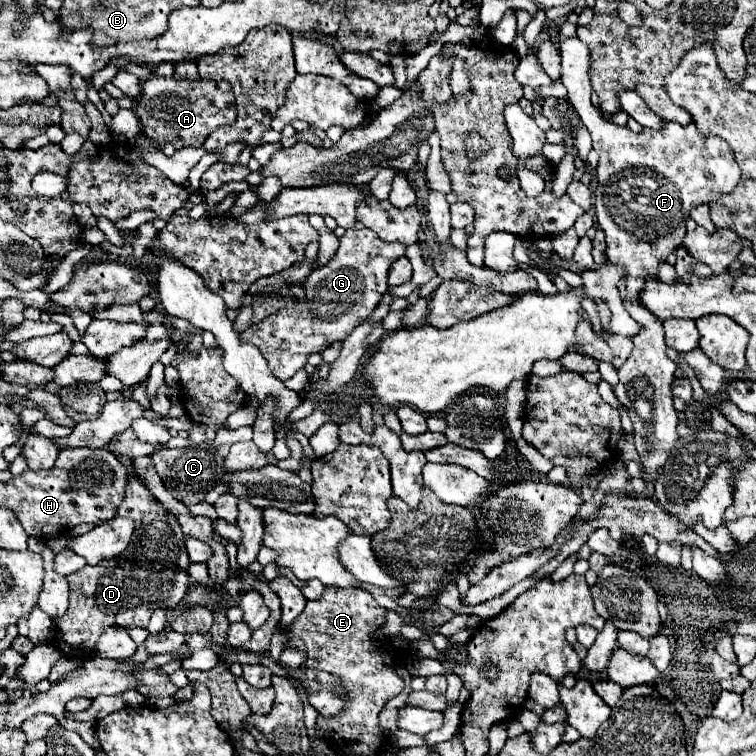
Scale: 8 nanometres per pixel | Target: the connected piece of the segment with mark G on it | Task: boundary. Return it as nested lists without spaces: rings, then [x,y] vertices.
[[[348,229],[340,239],[340,247],[332,261],[312,271],[308,277],[304,287],[306,301],[294,301],[260,325],[248,327],[242,333],[242,339],[260,349],[280,381],[288,381],[306,365],[308,355],[324,351],[334,341],[342,341],[354,327],[370,317],[382,295],[388,291],[388,271],[394,261],[396,253],[390,253],[390,243],[380,241],[374,231]]]

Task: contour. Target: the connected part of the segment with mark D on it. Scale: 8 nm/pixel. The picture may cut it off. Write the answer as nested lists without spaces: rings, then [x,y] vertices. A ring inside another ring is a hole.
[[[120,459],[124,461],[124,465],[128,465],[130,483],[126,485],[126,495],[120,503],[118,513],[134,519],[136,533],[128,549],[120,553],[120,557],[104,559],[100,561],[100,565],[86,565],[84,569],[72,573],[72,577],[66,577],[70,583],[70,605],[62,617],[54,619],[54,647],[70,659],[90,657],[96,649],[98,637],[108,627],[116,625],[124,629],[146,629],[152,611],[176,607],[190,585],[190,579],[186,575],[190,559],[186,555],[184,535],[176,517],[168,513],[160,503],[154,503],[150,491],[134,475],[132,459]]]

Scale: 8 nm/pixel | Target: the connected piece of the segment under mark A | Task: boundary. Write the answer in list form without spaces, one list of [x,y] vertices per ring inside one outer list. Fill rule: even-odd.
[[[152,77],[142,85],[136,115],[142,123],[142,135],[158,143],[158,147],[168,141],[174,143],[176,149],[202,147],[204,139],[212,131],[236,121],[236,103],[232,87],[226,81],[180,81],[174,77]]]

